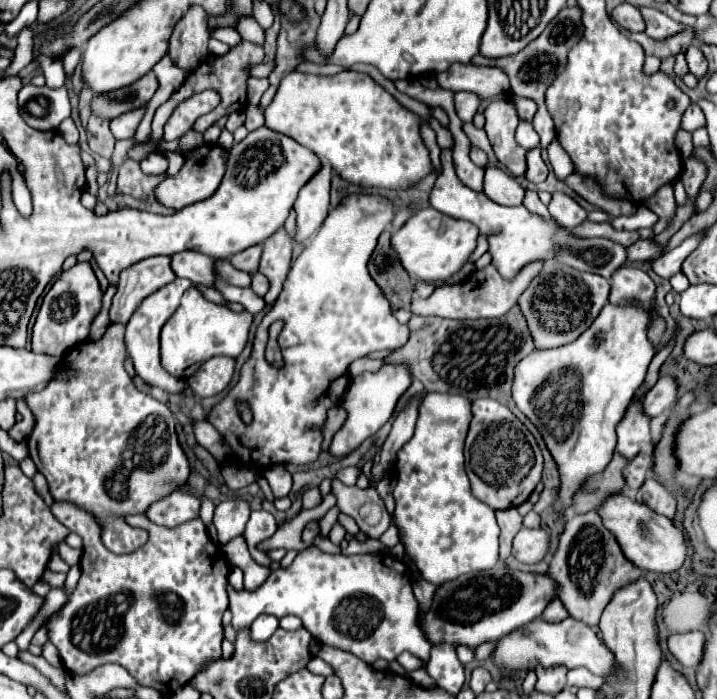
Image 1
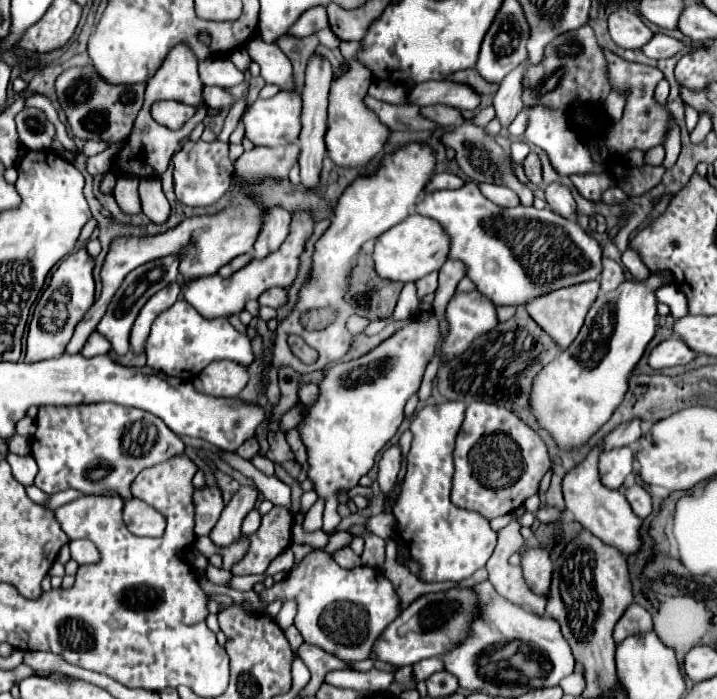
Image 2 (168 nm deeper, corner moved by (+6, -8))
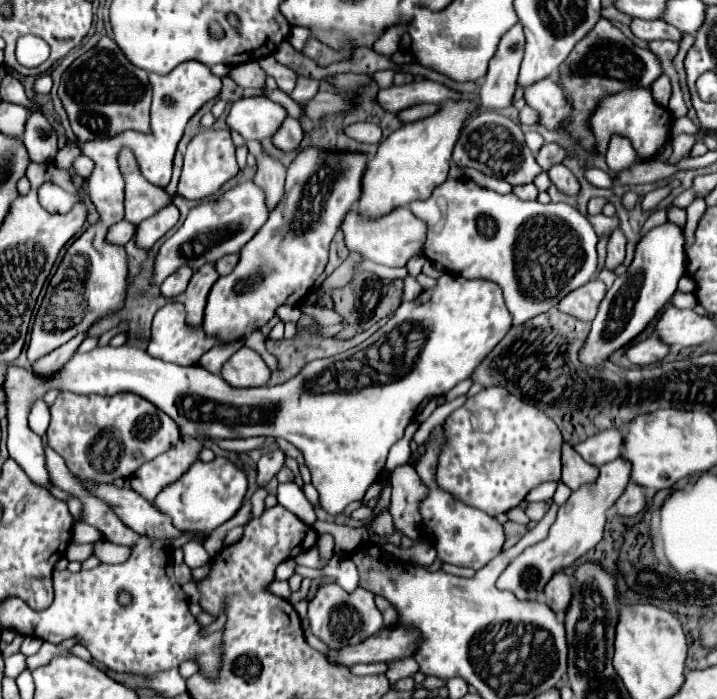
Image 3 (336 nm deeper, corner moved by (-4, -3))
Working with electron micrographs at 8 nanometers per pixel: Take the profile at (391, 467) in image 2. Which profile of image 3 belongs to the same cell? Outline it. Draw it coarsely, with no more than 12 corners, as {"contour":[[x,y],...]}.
{"contour":[[410,465],[390,475],[390,515],[398,533],[418,539],[428,487]]}

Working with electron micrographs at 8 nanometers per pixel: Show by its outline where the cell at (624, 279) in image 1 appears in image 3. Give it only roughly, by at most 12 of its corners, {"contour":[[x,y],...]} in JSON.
{"contour":[[616,227],[608,239],[606,269],[624,261],[626,237]]}

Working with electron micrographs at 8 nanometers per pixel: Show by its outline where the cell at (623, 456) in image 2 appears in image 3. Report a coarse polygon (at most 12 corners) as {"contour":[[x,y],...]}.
{"contour":[[628,461],[558,507],[548,537],[496,585],[540,601],[548,579],[600,543],[606,511],[630,483]]}

